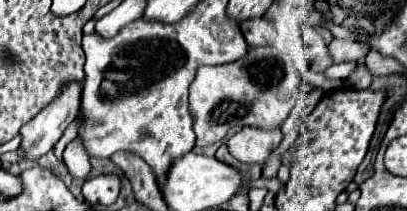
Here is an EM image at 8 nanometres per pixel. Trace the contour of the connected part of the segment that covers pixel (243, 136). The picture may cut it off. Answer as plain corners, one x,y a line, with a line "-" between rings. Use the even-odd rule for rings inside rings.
244,127
226,141
226,147
230,155
236,157
240,163
264,165
266,159
272,155
272,151
280,145
280,141
282,141
280,129
264,131
256,127

